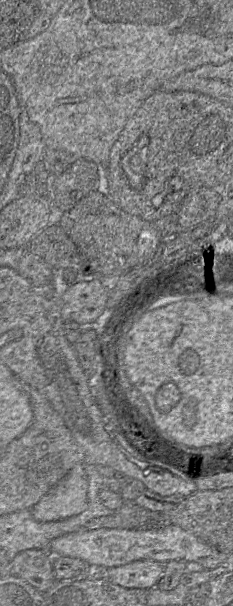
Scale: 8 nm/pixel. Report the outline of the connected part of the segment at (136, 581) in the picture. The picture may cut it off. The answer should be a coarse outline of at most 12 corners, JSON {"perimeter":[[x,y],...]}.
{"perimeter":[[138,560],[109,568],[125,588],[152,589],[164,563]]}

